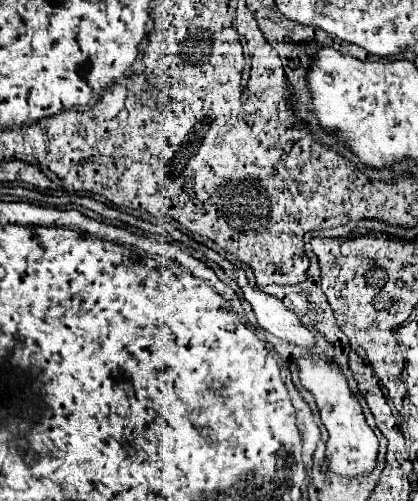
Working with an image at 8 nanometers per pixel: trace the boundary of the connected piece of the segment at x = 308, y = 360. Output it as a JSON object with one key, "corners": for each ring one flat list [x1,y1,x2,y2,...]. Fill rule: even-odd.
{"corners":[[320,354,300,358,298,366,300,366,302,386,314,394,316,404,320,408,322,424,326,426,326,430,330,434,330,438,326,442,328,470,334,474,340,474,342,478,368,476,376,468,378,438,372,432,372,428,366,424,362,408,356,400,356,396,350,392,348,382,342,376,340,368,332,360,328,360,326,356,320,356]]}

